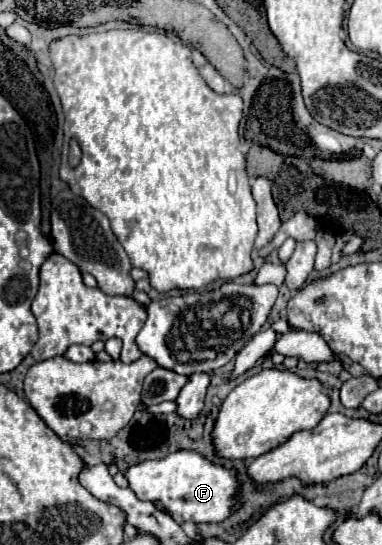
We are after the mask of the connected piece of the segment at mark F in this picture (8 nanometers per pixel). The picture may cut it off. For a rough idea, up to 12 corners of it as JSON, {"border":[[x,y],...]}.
{"border":[[194,451],[130,465],[128,487],[180,525],[224,521],[236,473]]}

